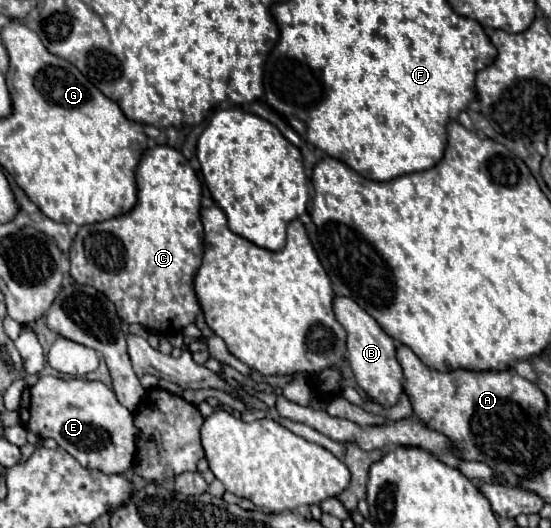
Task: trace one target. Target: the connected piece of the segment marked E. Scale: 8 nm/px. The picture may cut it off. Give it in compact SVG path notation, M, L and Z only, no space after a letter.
M41 377L33 387L27 387L21 397L21 423L25 429L33 431L39 437L53 437L59 447L63 447L67 453L77 457L81 465L87 469L101 469L103 473L125 473L135 459L137 451L137 435L141 431L133 423L133 413L123 407L113 389L103 385L101 381L87 381L87 379L61 379L61 377Z

